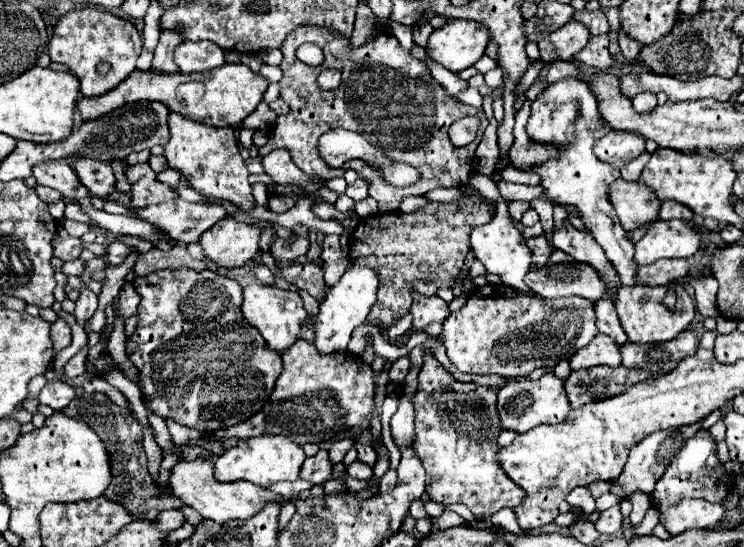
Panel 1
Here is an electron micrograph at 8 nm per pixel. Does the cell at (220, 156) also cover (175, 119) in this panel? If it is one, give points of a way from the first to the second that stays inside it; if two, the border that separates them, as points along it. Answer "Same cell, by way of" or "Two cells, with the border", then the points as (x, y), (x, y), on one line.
Same cell, by way of (222, 152), (201, 144)

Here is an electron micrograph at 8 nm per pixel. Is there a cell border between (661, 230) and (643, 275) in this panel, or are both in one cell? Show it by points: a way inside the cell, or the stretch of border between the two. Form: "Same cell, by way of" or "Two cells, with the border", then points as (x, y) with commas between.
Two cells, with the border (639, 266), (648, 266), (651, 264), (655, 264), (656, 261), (665, 259), (692, 259)

